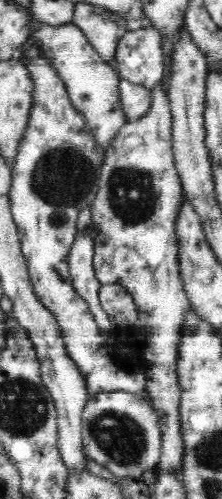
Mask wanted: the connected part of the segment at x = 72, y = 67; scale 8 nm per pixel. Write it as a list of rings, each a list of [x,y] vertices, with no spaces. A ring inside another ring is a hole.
[[[73,21],[64,22],[59,26],[38,22],[34,26],[28,38],[37,49],[39,59],[53,67],[68,90],[70,98],[73,99],[76,110],[85,115],[99,143],[103,147],[108,147],[116,131],[122,124],[126,124],[118,104],[118,87],[121,79],[103,63],[87,40],[86,34]]]

